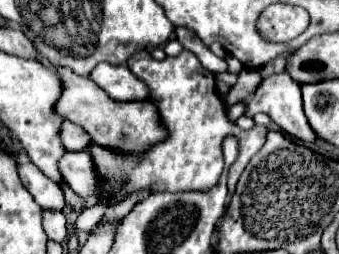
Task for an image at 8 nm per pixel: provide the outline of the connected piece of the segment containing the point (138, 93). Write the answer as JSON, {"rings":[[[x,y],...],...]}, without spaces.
{"rings":[[[97,64],[89,78],[103,88],[113,100],[145,100],[149,98],[147,86],[133,76],[133,72],[123,64],[123,66],[113,66],[113,64]]]}

